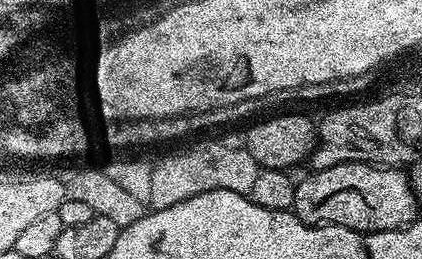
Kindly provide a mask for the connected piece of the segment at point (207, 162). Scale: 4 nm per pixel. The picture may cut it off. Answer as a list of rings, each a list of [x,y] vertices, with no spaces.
[[[222,139],[199,141],[202,142],[191,149],[170,153],[153,162],[152,195],[148,202],[151,210],[176,207],[176,203],[184,203],[184,199],[192,199],[192,195],[200,195],[204,191],[227,189],[247,195],[252,191],[252,183],[256,183],[260,167],[245,147],[238,146],[237,149],[234,145],[225,145]]]

